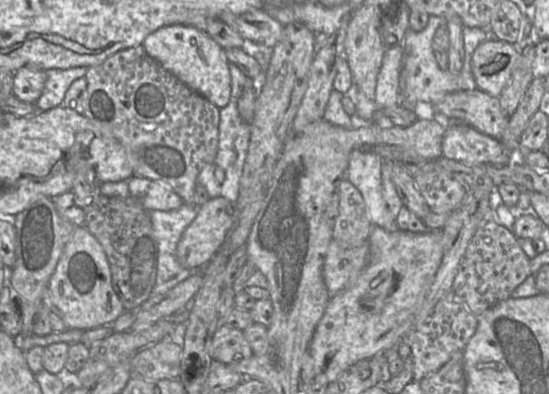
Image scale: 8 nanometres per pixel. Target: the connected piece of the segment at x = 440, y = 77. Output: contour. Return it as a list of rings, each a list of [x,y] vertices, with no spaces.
[[[430,16],[427,26],[419,31],[409,30],[403,41],[404,59],[400,73],[400,103],[404,106],[413,106],[419,102],[436,104],[447,94],[460,91],[478,89],[472,72],[472,55],[475,49],[487,40],[498,41],[490,29],[475,27],[463,28],[464,63],[463,68],[457,74],[442,70],[435,59],[433,50],[433,37],[436,31],[444,25],[445,17]]]

